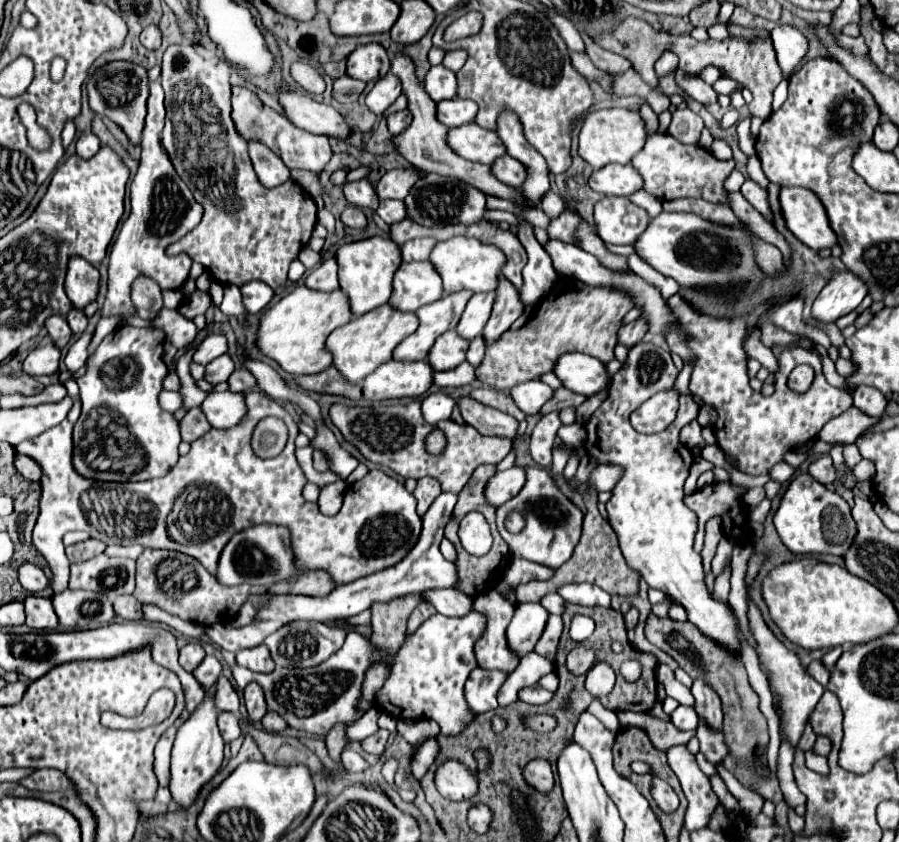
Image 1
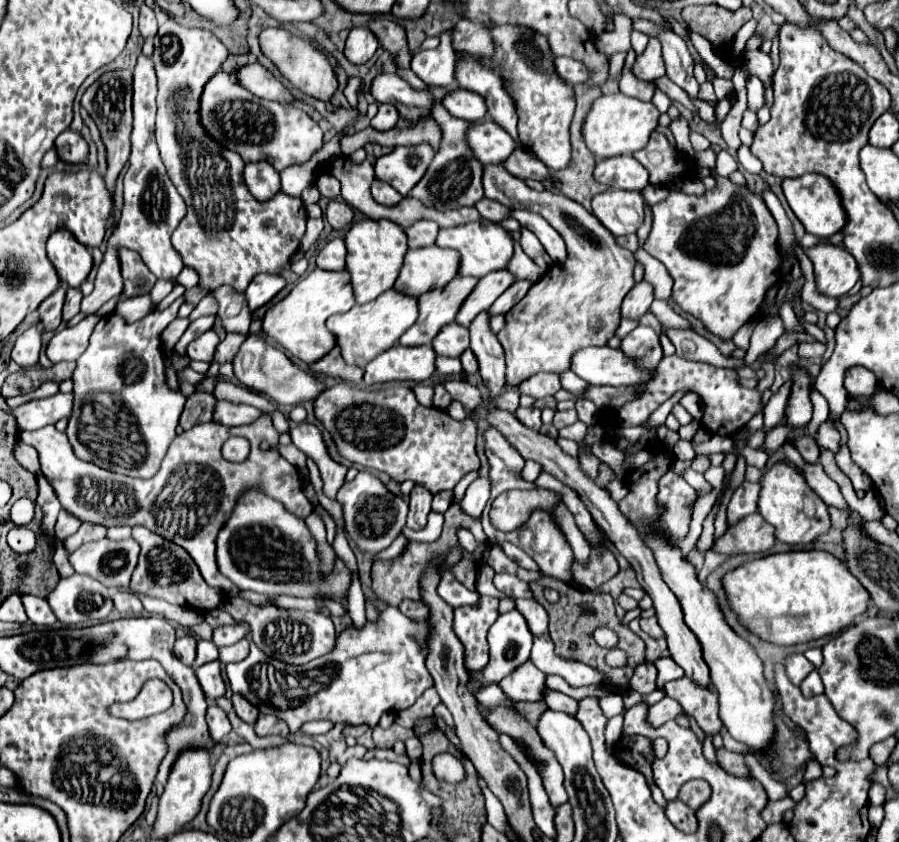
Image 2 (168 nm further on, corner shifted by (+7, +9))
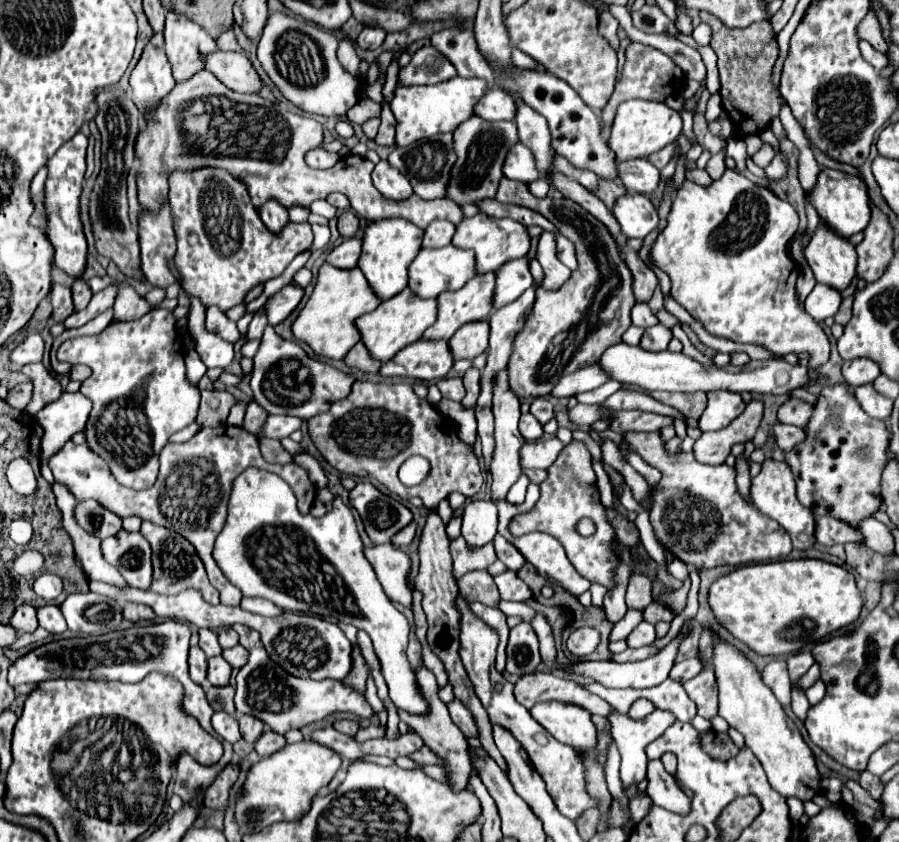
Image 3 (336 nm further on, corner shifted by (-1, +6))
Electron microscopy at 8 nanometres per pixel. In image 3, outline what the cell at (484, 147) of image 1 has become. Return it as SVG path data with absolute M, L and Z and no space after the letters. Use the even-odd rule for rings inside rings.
M520 142L510 148L502 170L504 170L504 176L506 176L506 178L510 178L510 180L520 180L520 182L524 182L524 184L534 182L534 180L540 176L538 170L536 170L532 152L530 152L524 144L520 144Z

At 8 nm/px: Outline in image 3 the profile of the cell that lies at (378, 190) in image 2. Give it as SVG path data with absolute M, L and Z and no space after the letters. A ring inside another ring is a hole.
M380 160L372 172L374 186L380 190L382 196L390 200L406 200L412 196L412 186L396 168L392 168L386 160Z

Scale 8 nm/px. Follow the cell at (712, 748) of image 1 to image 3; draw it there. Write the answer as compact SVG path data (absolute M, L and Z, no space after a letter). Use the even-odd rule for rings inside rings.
M706 666L702 670L704 672L684 682L684 690L688 696L692 696L698 708L698 714L702 718L712 720L714 716L718 716L718 688L716 688L716 678L714 678L714 668Z

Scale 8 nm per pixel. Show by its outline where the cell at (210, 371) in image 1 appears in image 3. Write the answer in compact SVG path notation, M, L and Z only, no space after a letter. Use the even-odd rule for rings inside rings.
M258 310L258 312L254 314L250 326L248 326L246 338L248 338L248 340L260 340L260 336L262 336L266 324L268 324L268 322L266 322L266 316L264 316L264 310Z

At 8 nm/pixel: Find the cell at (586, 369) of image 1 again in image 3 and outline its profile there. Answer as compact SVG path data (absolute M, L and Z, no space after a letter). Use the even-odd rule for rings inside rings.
M624 342L610 346L600 358L600 368L616 382L624 386L634 386L638 390L666 390L666 392L712 392L712 390L730 390L730 392L752 392L752 394L788 394L794 388L802 388L808 382L806 366L790 366L784 360L750 360L746 366L712 366L704 368L696 360L674 354L670 350L664 352L648 352L640 346L628 346Z

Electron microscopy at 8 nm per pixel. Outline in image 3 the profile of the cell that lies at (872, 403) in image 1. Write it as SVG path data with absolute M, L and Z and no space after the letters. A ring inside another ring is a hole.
M854 360L854 362L844 362L842 374L848 386L858 388L864 384L872 384L880 376L880 368L872 360Z

